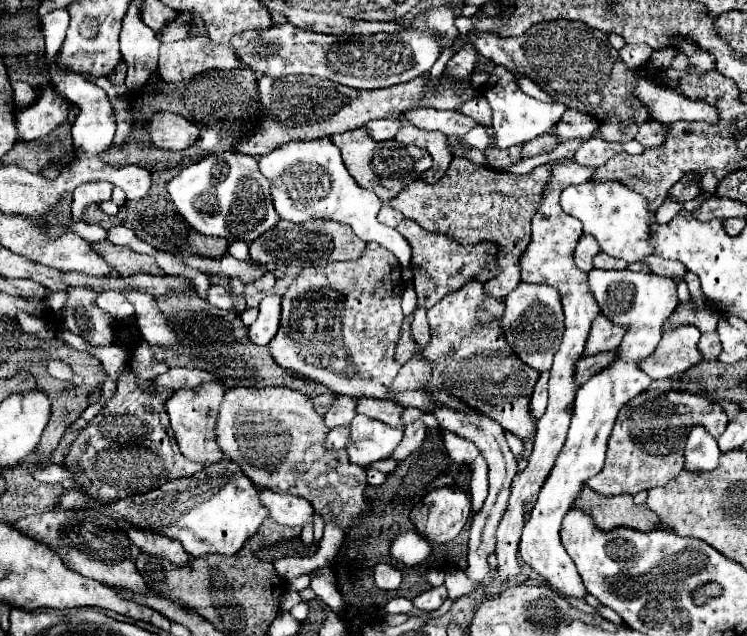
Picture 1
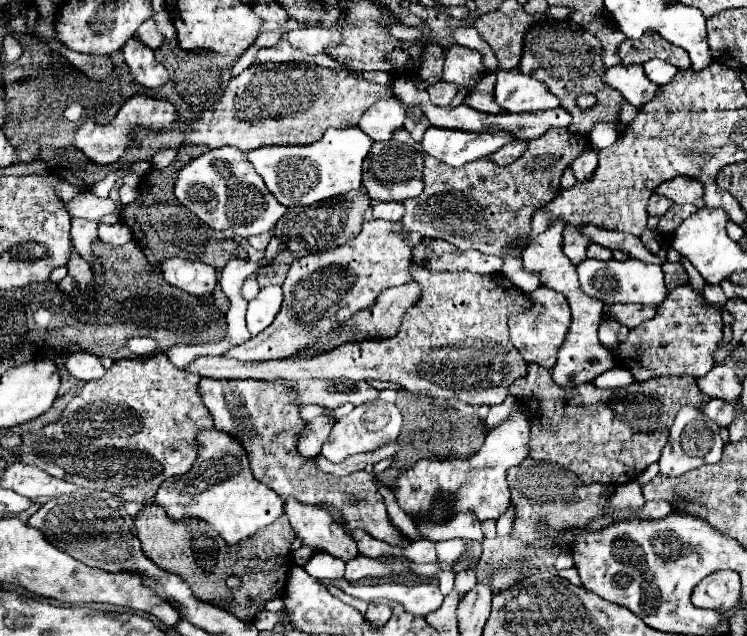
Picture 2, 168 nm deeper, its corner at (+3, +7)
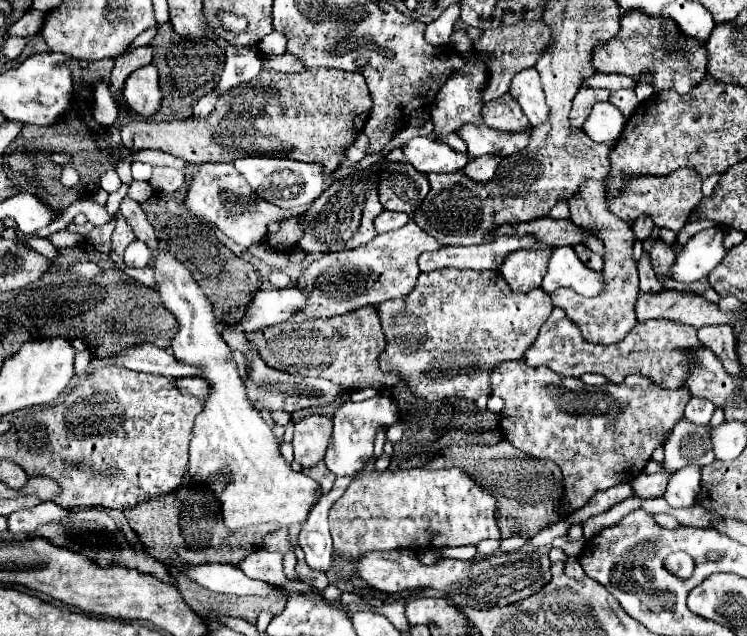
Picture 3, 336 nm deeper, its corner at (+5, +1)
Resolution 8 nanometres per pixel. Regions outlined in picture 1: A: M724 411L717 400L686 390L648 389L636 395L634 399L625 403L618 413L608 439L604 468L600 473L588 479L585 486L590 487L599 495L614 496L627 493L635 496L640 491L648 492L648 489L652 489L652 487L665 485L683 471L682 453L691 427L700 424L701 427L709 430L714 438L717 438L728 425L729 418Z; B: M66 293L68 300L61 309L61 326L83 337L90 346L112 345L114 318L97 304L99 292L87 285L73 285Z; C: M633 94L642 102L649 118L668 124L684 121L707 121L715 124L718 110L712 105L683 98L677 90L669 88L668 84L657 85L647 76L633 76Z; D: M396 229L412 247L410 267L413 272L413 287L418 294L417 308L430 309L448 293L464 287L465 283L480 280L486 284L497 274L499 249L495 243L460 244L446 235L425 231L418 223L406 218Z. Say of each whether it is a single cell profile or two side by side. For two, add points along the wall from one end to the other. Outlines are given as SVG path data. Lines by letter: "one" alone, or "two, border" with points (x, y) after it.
A: one
B: one
C: one
D: one

